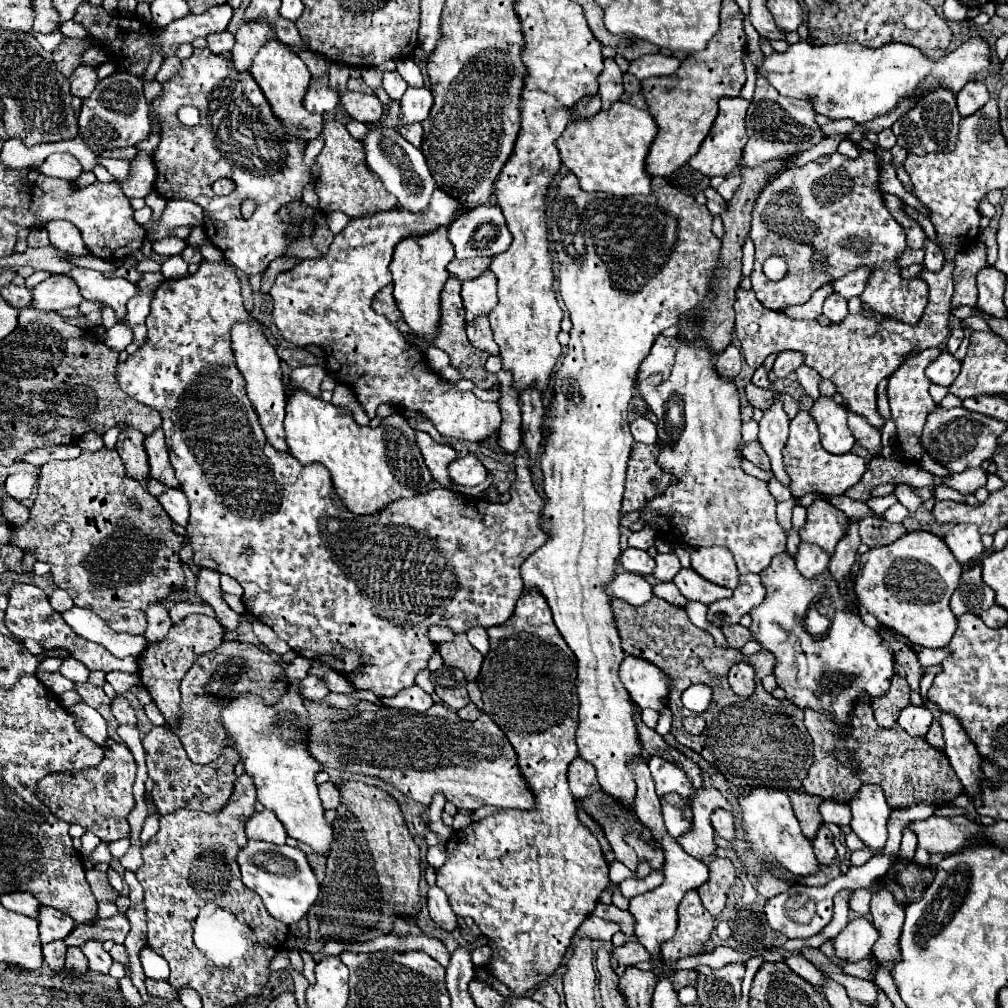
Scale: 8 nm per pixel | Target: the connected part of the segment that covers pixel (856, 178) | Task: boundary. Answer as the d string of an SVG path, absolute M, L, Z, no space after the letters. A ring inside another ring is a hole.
M834 152L830 156L820 156L818 160L808 162L806 166L790 168L762 188L752 210L750 238L754 240L756 246L756 260L750 278L756 298L766 308L784 310L786 306L792 304L804 304L820 286L828 284L830 280L842 278L860 266L868 266L870 276L862 292L862 302L868 304L874 312L882 314L884 318L896 318L906 324L918 324L928 304L928 288L922 278L910 278L910 280L900 278L898 258L902 256L902 252L908 250L906 230L894 220L894 216L890 216L878 186L878 176L880 176L880 162L876 152L860 152L856 160ZM770 256L780 256L788 264L786 276L778 282L766 278L762 270L762 264Z

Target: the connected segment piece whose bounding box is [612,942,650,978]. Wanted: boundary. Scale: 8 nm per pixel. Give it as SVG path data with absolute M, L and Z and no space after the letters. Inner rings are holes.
M626 942L622 946L612 948L612 956L618 960L618 966L614 970L616 975L620 978L624 975L626 966L634 966L638 962L650 960L650 954L646 952L646 948L638 942Z

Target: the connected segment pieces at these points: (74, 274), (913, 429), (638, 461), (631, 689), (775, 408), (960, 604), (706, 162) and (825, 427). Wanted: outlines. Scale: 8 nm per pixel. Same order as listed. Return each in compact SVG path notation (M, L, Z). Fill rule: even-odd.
M74 266L66 276L74 278L74 282L80 288L80 294L84 298L100 300L116 310L116 318L124 322L126 314L126 302L138 294L138 286L124 280L124 278L108 278L98 270L90 268L78 268Z
M928 348L918 352L916 356L908 358L892 376L888 382L888 402L890 402L890 410L892 410L892 418L896 424L896 442L894 442L894 450L898 450L898 454L906 460L906 462L914 462L918 460L918 456L922 456L926 450L922 448L922 442L918 440L918 436L922 436L922 428L926 422L926 416L930 412L934 412L934 408L938 408L938 404L932 400L928 388L932 386L932 382L928 380L928 376L924 374L926 366L930 362L934 362L940 354L940 348Z
M634 444L630 460L628 460L628 476L626 476L626 492L622 500L622 514L628 514L632 510L640 510L646 506L646 500L652 500L654 496L660 496L670 484L674 484L674 476L662 472L658 468L658 452L660 444ZM658 478L658 488L648 486L648 480Z
M626 654L620 668L620 680L640 708L662 710L666 706L672 682L656 664Z
M776 400L772 404L772 408L768 408L764 412L764 416L760 420L760 434L758 434L758 442L762 444L764 452L768 454L770 462L772 462L774 476L784 486L790 486L788 472L782 466L782 448L788 440L788 426L790 426L790 418L786 416L782 402Z
M980 566L966 568L960 578L960 586L952 594L950 608L954 610L956 616L972 612L972 614L982 614L994 604L994 590L984 584L982 580L982 570Z
M740 96L738 98L720 98L718 118L712 124L710 134L704 138L698 154L688 160L688 164L694 170L706 174L708 178L712 178L712 176L728 176L740 164L742 148L748 142L748 134L746 134L746 128L744 128L746 108L748 108L748 100L744 100Z
M820 396L812 410L812 418L818 424L822 446L832 454L848 454L854 444L854 436L846 424L846 408L834 402L830 396Z

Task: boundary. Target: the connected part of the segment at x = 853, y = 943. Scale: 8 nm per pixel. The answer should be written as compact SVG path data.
M858 916L832 942L834 942L836 954L842 960L856 962L872 954L872 948L878 936L880 932L878 928L874 928L872 920L868 920L866 916Z

